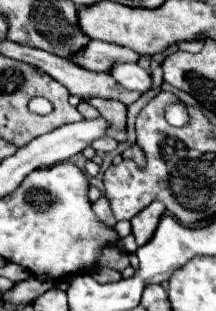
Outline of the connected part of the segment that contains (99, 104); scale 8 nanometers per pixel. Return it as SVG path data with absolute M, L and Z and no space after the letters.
M85 98L93 108L101 112L101 116L109 122L107 136L115 138L117 142L127 142L127 106L117 100L105 100L105 98Z

